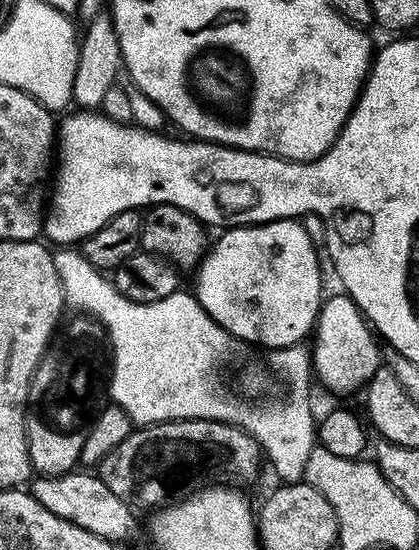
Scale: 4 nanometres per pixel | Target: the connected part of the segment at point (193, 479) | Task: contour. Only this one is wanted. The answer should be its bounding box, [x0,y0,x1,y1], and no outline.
[98,421,262,511]

